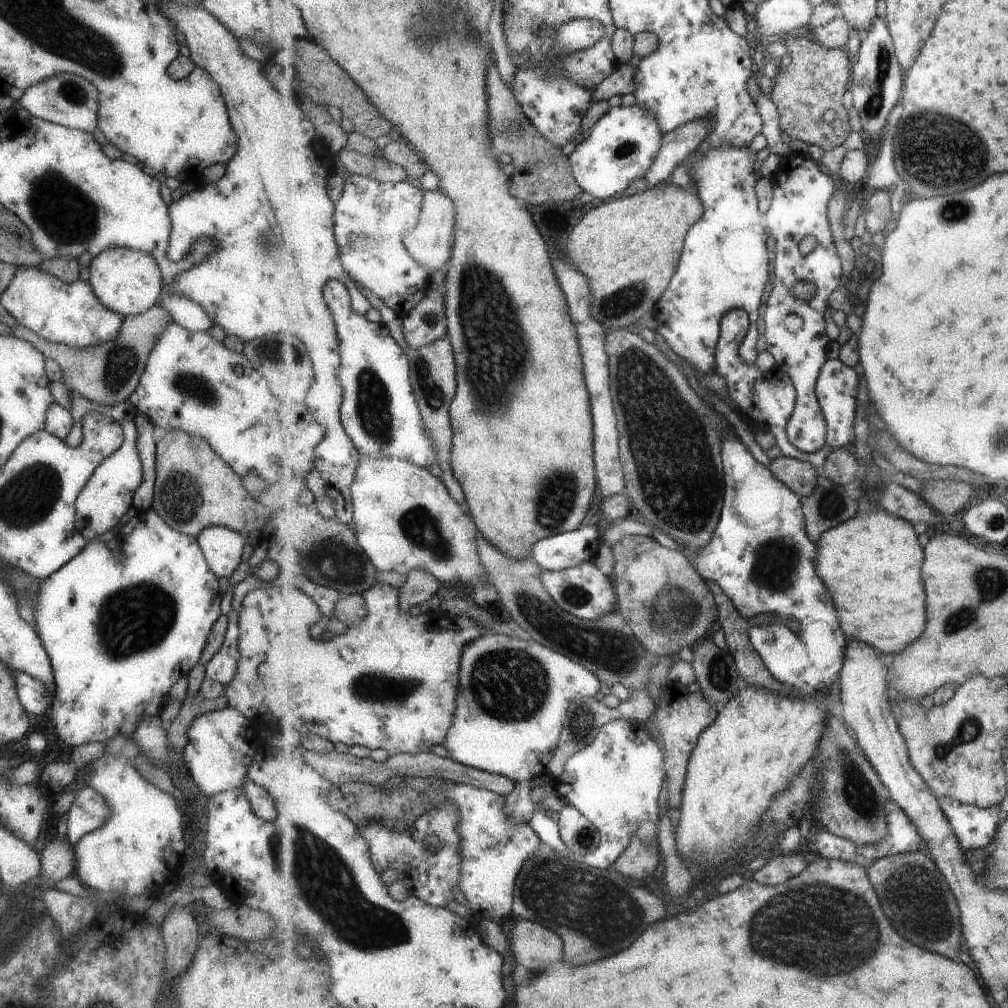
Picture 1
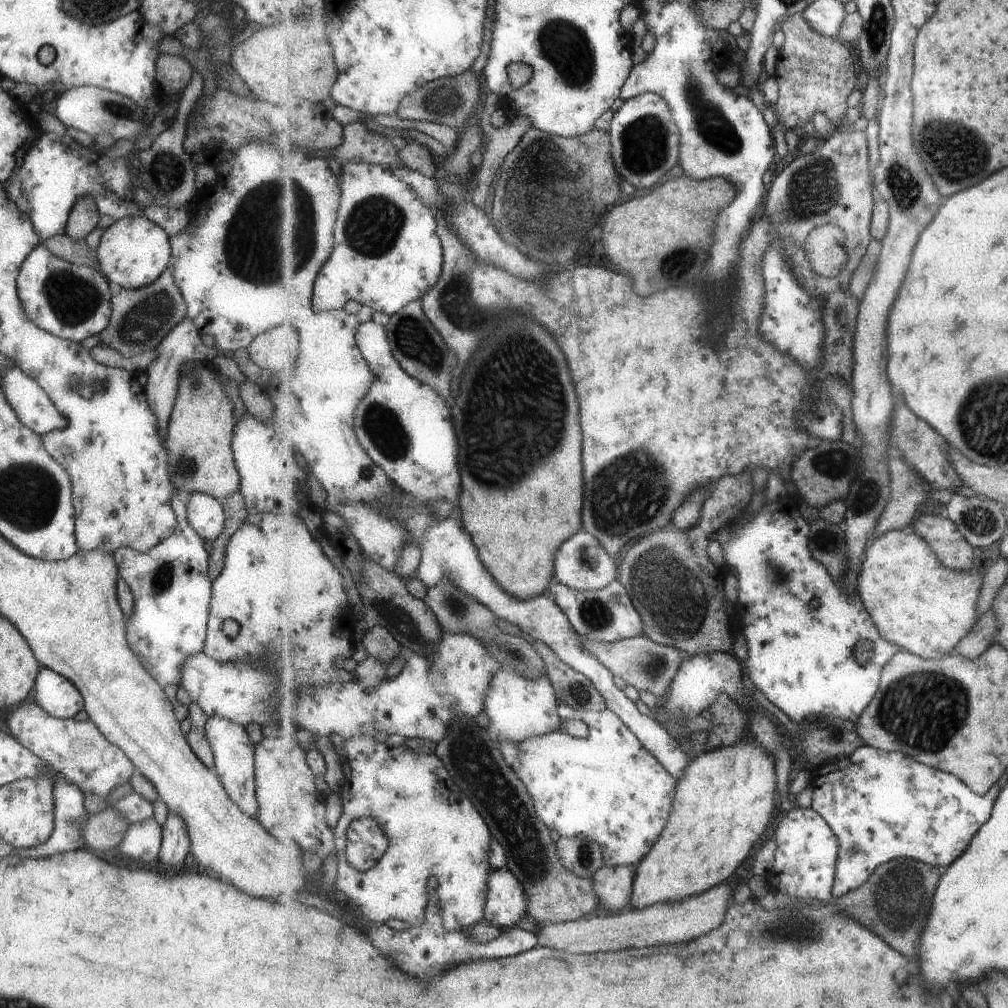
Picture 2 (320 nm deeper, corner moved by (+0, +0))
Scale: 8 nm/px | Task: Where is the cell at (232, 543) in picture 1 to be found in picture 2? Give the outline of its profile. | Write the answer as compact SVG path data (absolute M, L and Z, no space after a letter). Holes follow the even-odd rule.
M193 491L184 497L187 522L203 540L212 540L223 528L225 517L222 504L204 492Z

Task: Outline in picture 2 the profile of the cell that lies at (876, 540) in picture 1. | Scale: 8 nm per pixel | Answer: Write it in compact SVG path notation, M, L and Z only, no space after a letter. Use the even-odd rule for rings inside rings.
M891 531L872 540L866 549L858 578L857 594L886 639L921 658L939 660L951 656L957 645L976 626L978 619L975 617L975 602L981 592L984 574L979 566L968 571L948 567L941 562L933 547L915 532L905 534L902 531Z

